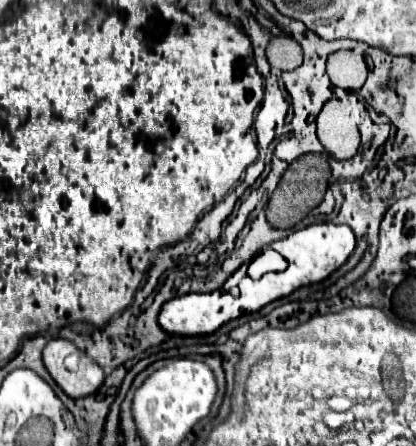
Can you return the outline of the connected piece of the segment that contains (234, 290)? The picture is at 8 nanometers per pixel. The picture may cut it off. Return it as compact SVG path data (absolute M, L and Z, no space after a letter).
M313 224L303 230L293 232L285 240L269 244L271 250L281 252L281 256L289 262L285 272L279 274L265 274L259 280L253 280L247 274L247 264L243 264L217 292L209 294L185 294L181 298L173 298L163 304L159 312L159 326L173 336L205 336L213 334L217 328L221 328L225 322L239 318L241 314L255 312L263 308L265 304L289 296L293 290L315 284L325 280L331 272L335 272L355 250L355 234L349 226L343 224Z

